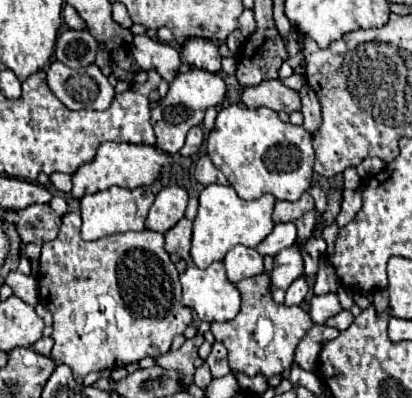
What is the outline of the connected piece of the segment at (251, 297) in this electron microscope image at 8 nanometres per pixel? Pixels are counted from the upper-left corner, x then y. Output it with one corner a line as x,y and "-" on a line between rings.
268,273
242,279
236,287
242,295
242,309
240,313
226,323
212,323
212,333
216,341
224,343
228,349
230,369
242,371
246,375
264,373
266,377
272,377
276,373
282,373
288,369
294,361
294,351
300,343
300,339
306,335
306,331
314,325
306,311
300,307
286,307
284,303
278,305
272,301
270,291
266,289
266,277

